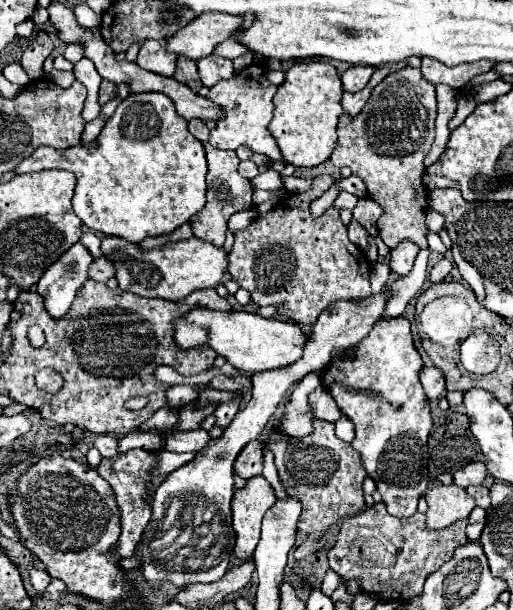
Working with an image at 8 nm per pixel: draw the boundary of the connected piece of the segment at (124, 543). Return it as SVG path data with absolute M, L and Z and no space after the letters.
M128 450L112 460L104 458L100 462L100 466L96 468L96 472L112 486L116 500L118 500L118 508L122 512L122 534L120 540L114 548L116 554L120 554L122 558L132 558L136 552L136 544L142 538L142 532L152 516L150 504L146 504L146 484L150 480L150 468L156 464L156 452L146 452L146 450Z

